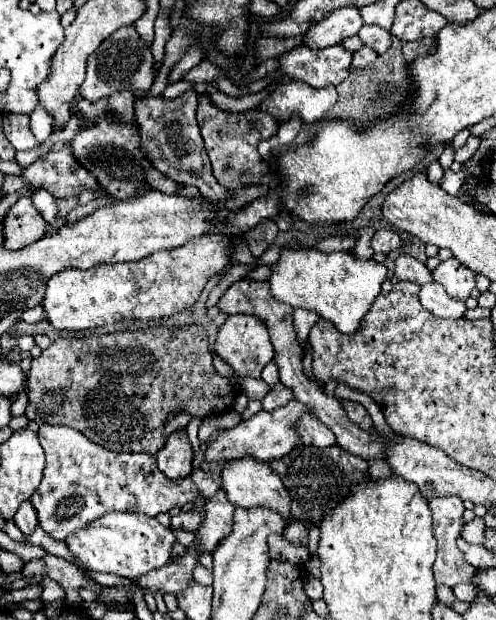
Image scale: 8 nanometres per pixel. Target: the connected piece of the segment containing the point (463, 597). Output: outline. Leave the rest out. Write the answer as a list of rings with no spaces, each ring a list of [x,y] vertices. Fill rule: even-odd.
[[[467,583],[455,585],[453,591],[455,591],[455,597],[457,597],[459,601],[473,601],[473,599],[475,599],[475,593],[479,593],[479,591],[475,589],[475,585],[467,585]]]

